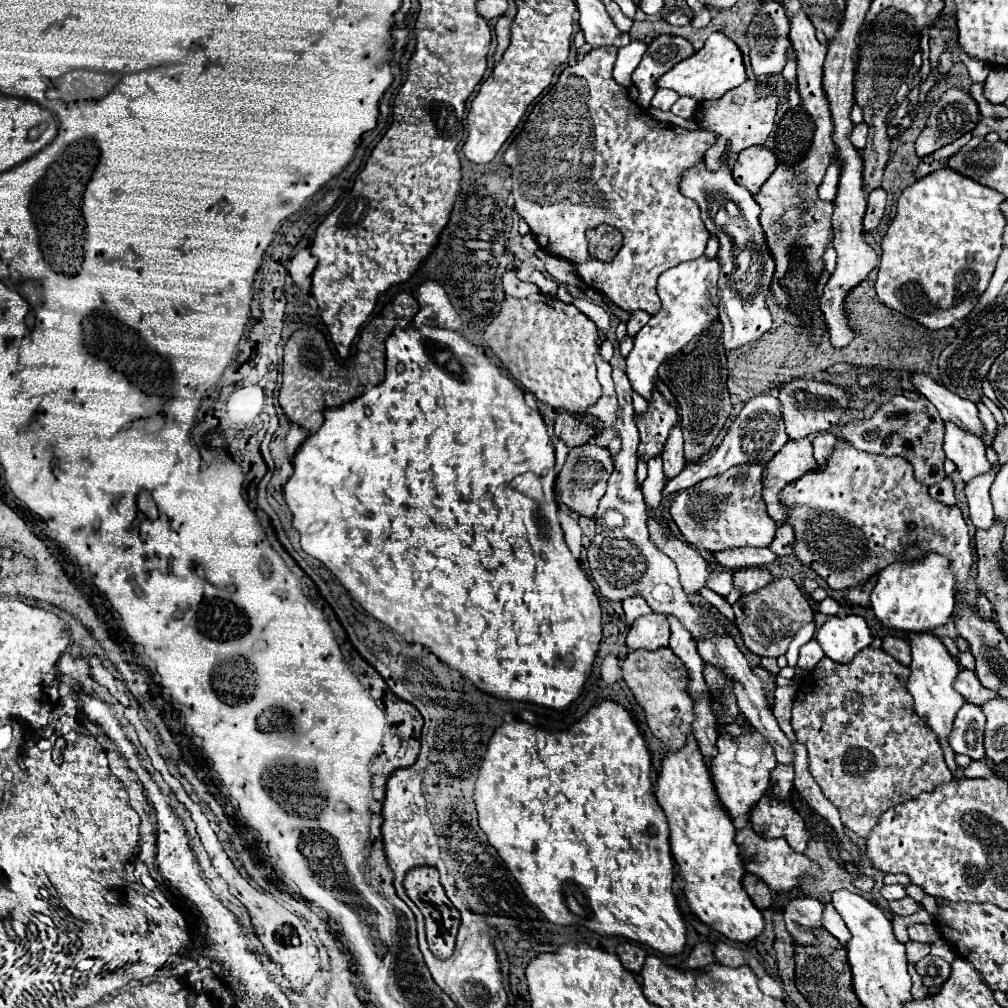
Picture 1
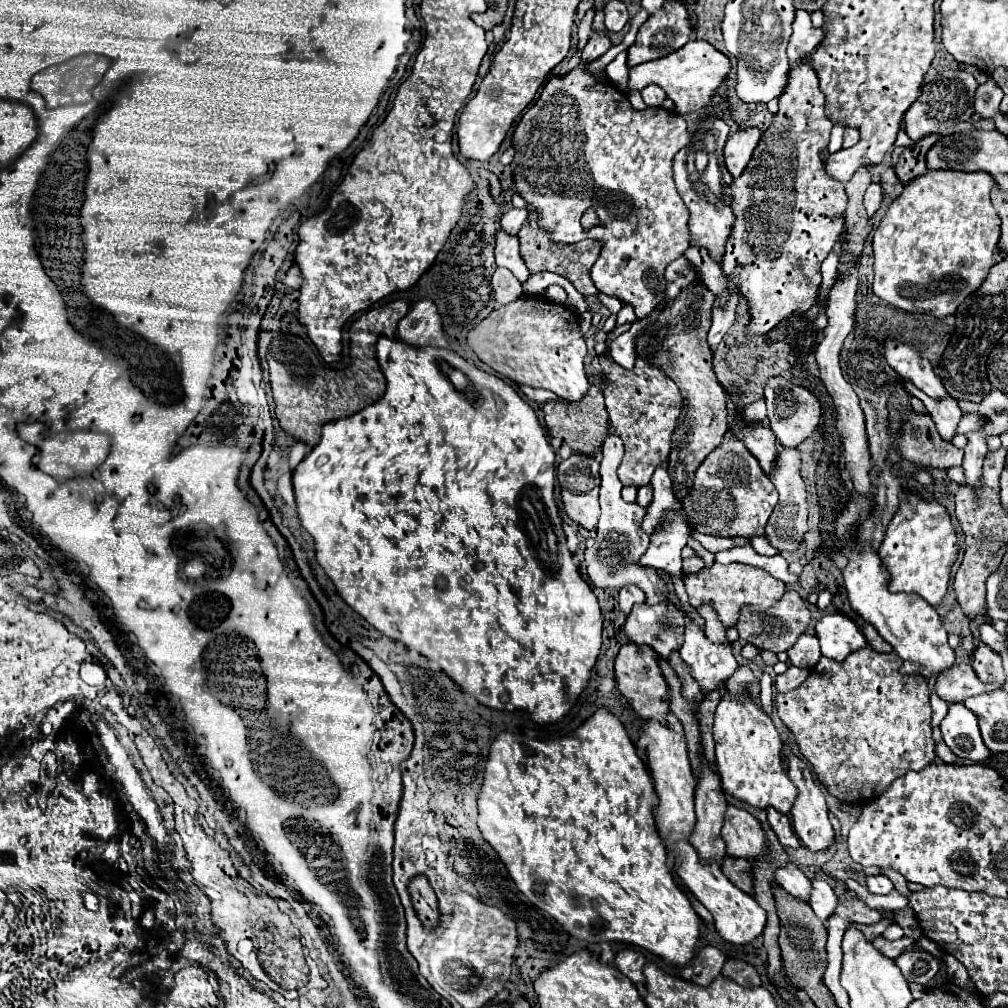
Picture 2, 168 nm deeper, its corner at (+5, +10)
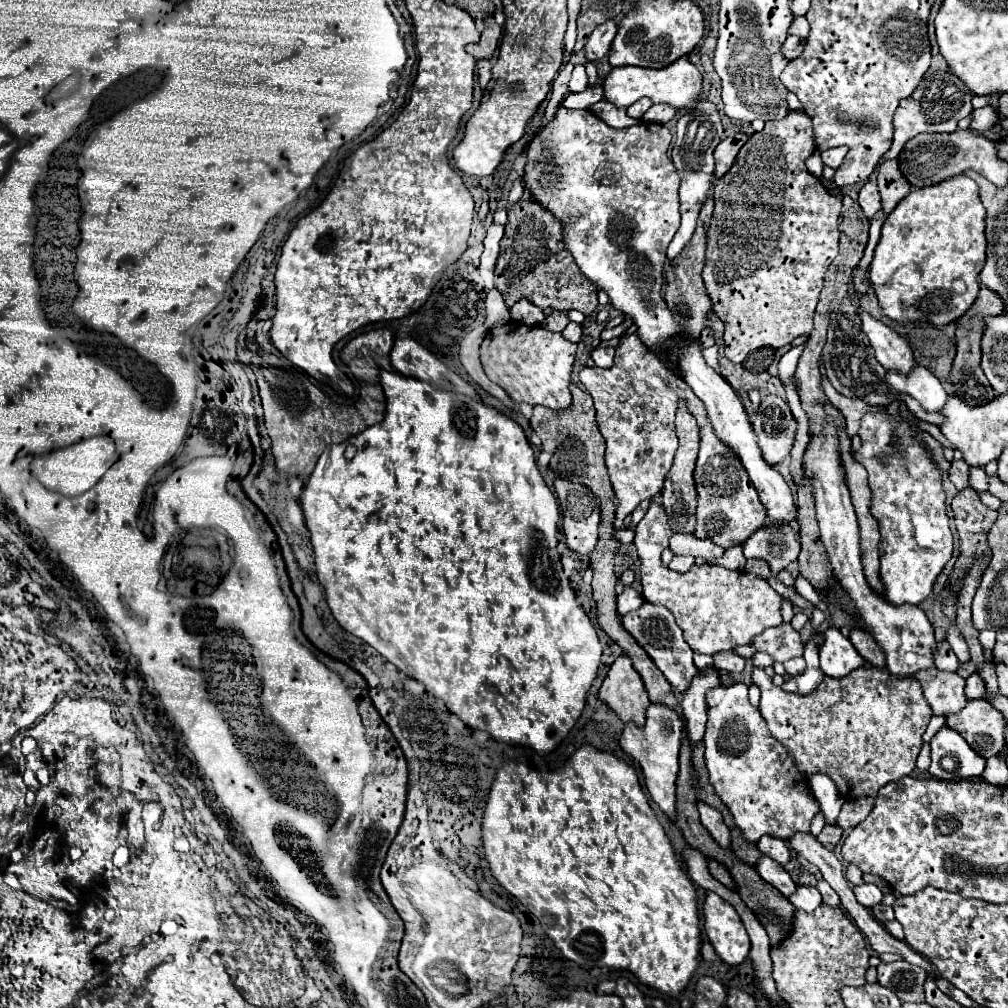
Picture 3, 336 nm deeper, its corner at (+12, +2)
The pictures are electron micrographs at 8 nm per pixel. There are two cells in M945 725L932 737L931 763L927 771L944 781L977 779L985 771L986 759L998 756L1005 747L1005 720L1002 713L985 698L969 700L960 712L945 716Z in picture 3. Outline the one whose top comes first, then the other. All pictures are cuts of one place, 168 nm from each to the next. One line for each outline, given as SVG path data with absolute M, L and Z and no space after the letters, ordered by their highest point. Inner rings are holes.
M969 700L960 712L945 717L945 725L959 732L976 755L987 759L1004 750L1005 720L991 701Z
M944 725L932 737L931 763L927 771L933 778L944 781L977 779L987 762L970 748L959 732Z

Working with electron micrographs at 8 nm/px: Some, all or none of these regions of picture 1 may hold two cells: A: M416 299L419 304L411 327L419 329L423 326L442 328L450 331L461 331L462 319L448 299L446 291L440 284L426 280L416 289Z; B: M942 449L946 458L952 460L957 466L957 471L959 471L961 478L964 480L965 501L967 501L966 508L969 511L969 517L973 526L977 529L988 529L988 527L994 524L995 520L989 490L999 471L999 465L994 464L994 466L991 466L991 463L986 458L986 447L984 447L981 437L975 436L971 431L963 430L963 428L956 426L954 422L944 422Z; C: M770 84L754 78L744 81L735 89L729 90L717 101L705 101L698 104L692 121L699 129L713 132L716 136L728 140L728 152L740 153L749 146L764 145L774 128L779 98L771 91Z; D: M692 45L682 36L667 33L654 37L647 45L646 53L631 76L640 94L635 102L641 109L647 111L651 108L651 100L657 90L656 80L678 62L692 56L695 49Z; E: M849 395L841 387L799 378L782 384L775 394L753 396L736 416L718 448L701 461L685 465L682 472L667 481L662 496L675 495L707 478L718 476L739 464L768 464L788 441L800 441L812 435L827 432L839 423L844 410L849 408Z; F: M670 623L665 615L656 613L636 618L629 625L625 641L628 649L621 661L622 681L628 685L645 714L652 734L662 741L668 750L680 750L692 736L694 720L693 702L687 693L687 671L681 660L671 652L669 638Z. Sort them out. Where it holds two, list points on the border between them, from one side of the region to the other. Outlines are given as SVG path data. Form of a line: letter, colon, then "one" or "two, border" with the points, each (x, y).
A: one
B: two, border (991, 466), (984, 473), (979, 473), (964, 482)
C: one
D: one
E: two, border (775, 393), (776, 399), (779, 402), (784, 431), (789, 440)
F: two, border (668, 647), (664, 646), (655, 650), (639, 648), (628, 651)

